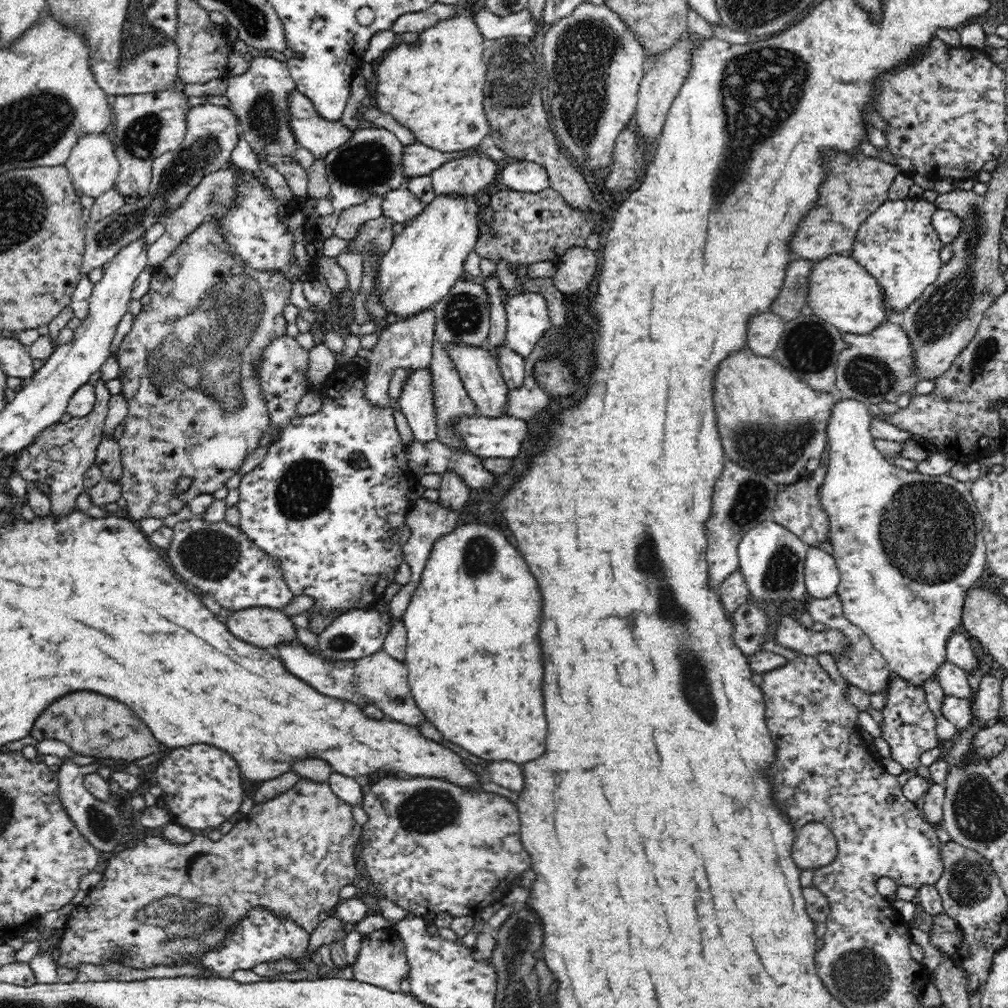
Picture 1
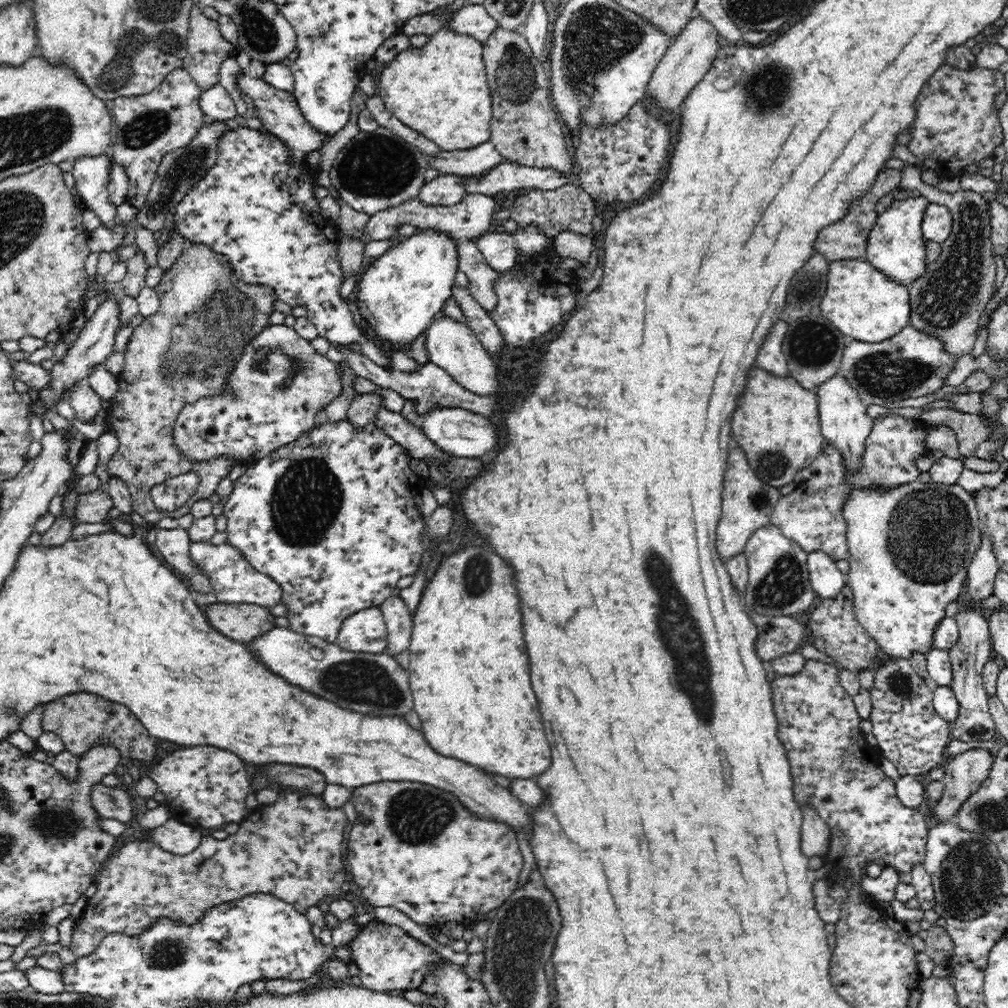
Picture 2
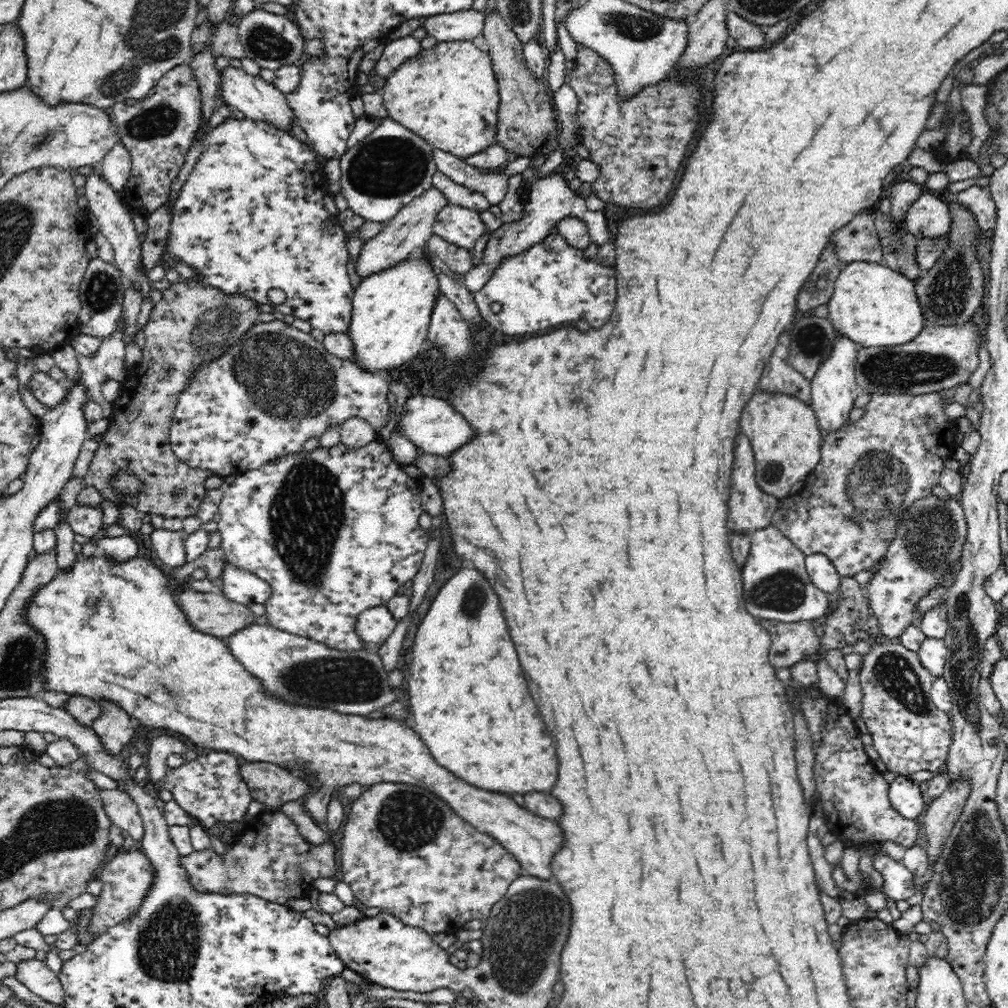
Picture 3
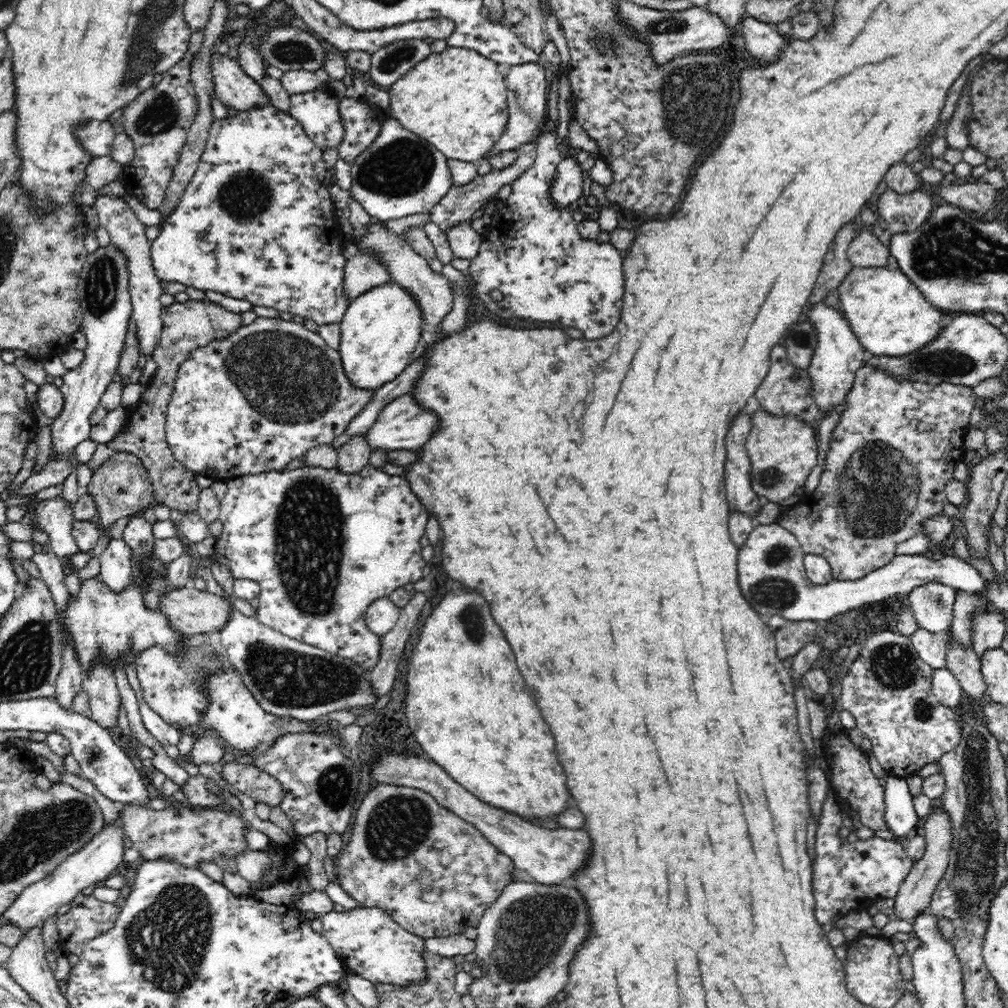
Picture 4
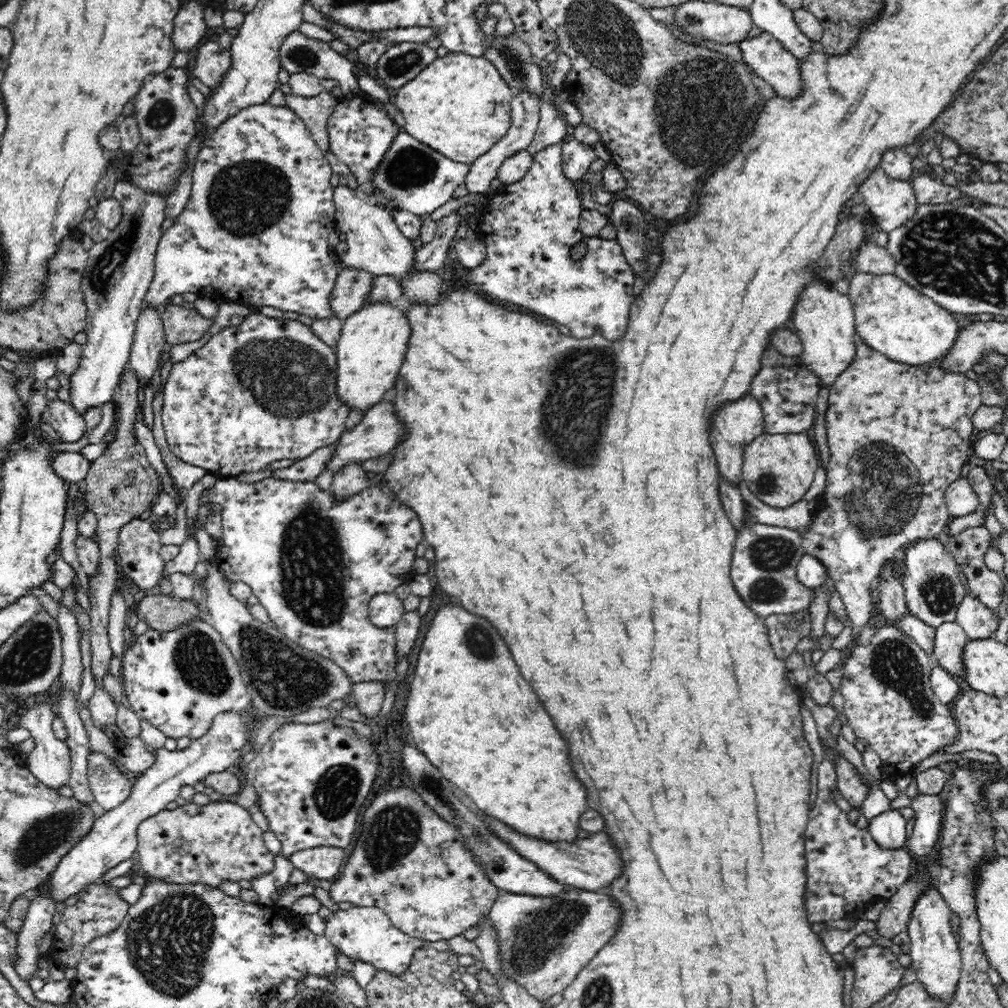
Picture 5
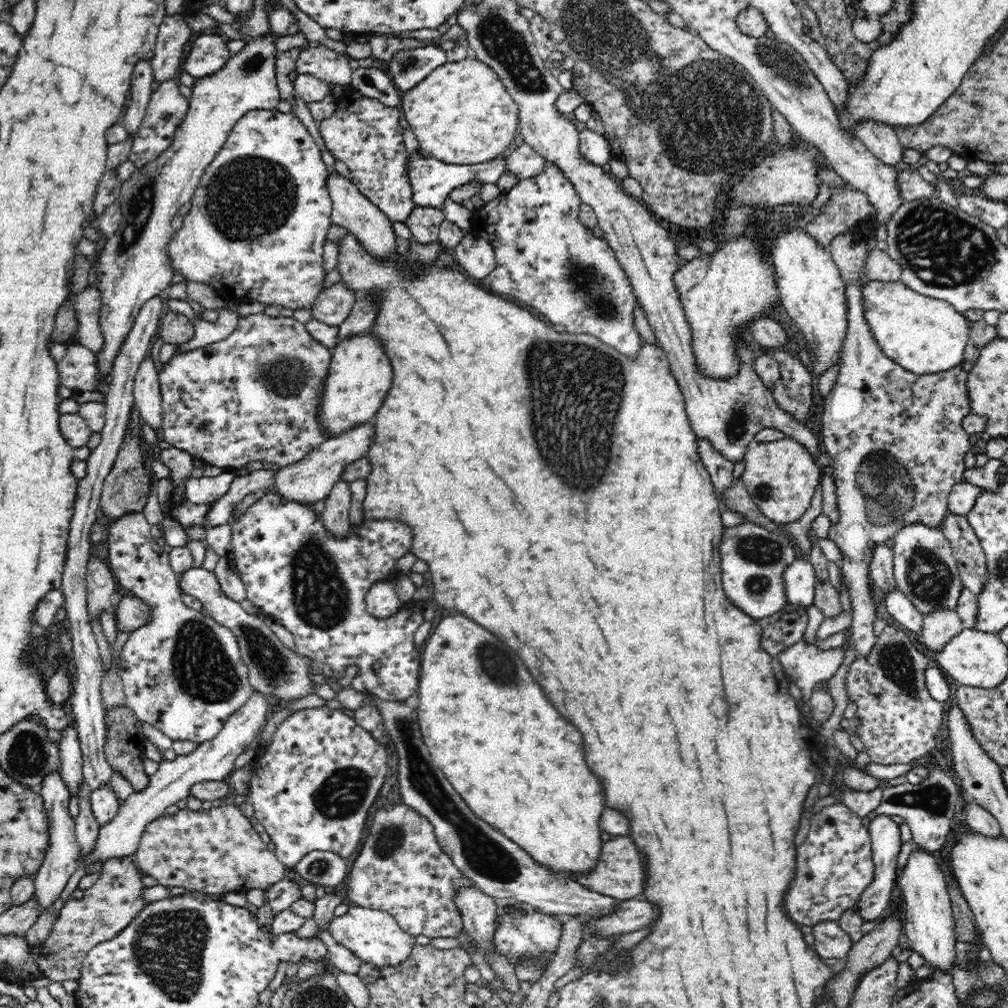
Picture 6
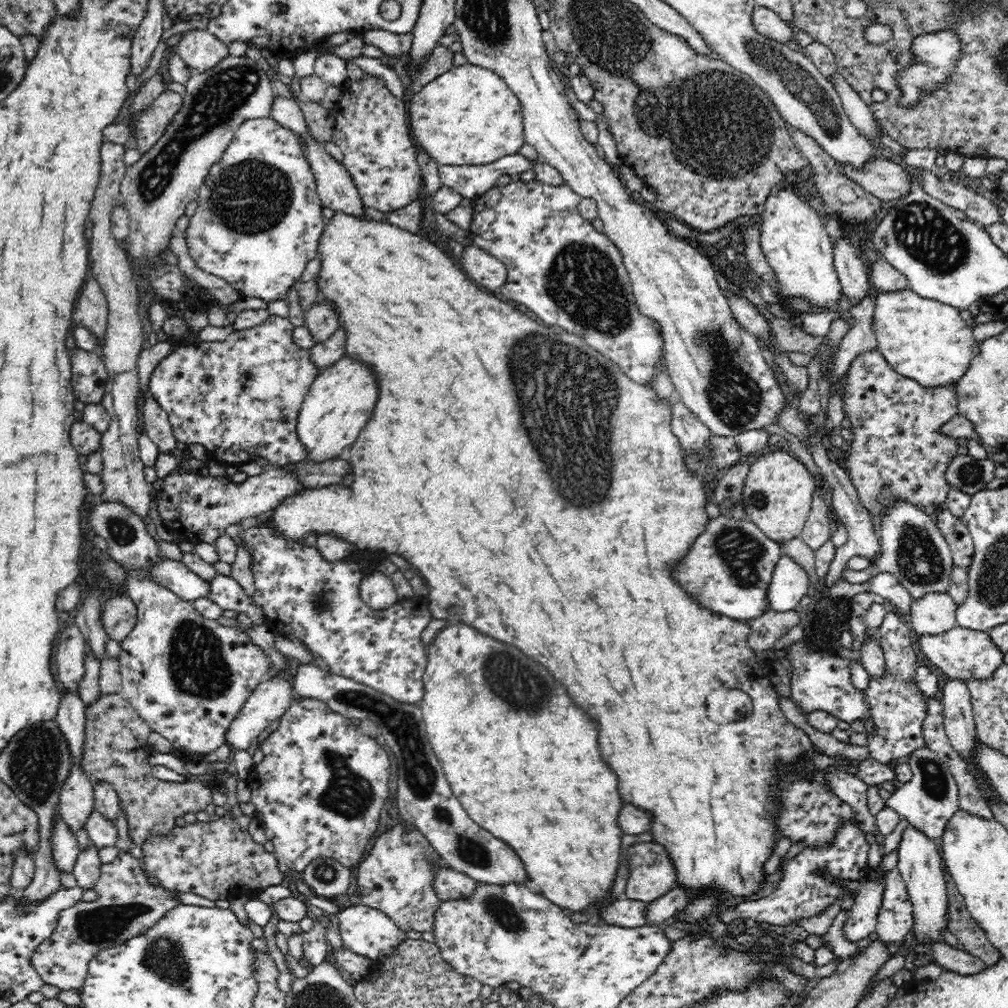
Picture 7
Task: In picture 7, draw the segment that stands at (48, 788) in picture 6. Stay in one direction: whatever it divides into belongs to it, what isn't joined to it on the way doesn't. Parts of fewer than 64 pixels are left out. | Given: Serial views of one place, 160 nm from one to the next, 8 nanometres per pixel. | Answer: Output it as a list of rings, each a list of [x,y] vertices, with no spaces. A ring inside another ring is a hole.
[[[59,813],[55,814],[57,821],[51,836],[53,848],[53,859],[60,872],[72,872],[76,859],[78,858],[78,840],[76,835],[68,829],[68,825],[62,823]]]

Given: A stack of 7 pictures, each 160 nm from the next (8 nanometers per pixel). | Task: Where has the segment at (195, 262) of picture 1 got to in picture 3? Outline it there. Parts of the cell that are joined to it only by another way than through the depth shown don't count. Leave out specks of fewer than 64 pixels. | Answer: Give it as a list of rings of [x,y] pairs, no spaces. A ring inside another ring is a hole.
[[[194,282],[174,283],[164,290],[163,297],[152,308],[146,321],[144,334],[146,334],[146,347],[141,350],[142,361],[130,369],[127,379],[121,384],[117,399],[108,407],[107,417],[110,419],[109,427],[98,442],[98,450],[90,463],[88,474],[83,478],[81,490],[94,487],[101,492],[105,500],[114,503],[129,503],[142,515],[161,515],[164,518],[187,518],[197,515],[199,505],[202,503],[207,489],[204,480],[212,474],[208,471],[198,470],[181,462],[173,452],[169,442],[169,430],[178,395],[194,376],[194,370],[208,360],[222,356],[226,350],[256,324],[258,318],[257,303],[242,295],[227,295],[212,285]],[[128,472],[142,480],[144,490],[139,495],[124,497],[114,491],[109,483],[116,474]]]

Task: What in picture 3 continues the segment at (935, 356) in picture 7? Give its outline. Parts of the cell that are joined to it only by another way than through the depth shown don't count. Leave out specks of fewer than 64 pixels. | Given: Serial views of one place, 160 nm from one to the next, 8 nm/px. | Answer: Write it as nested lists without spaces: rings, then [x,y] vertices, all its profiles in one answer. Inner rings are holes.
[[[856,261],[847,263],[840,271],[835,287],[827,302],[829,320],[839,334],[847,336],[861,347],[895,347],[914,340],[926,327],[925,316],[915,291],[917,280],[910,280],[902,273],[888,268],[883,262],[867,263]]]

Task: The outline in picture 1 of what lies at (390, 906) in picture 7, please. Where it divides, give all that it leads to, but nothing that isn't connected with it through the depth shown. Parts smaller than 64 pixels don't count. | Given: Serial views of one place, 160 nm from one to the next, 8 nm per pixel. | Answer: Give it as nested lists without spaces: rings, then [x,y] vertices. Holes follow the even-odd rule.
[[[382,776],[376,780],[361,781],[362,808],[368,815],[368,820],[360,826],[360,858],[364,862],[364,868],[382,898],[390,900],[394,904],[404,908],[414,916],[424,917],[432,921],[438,913],[448,912],[453,918],[459,916],[475,916],[487,905],[494,904],[504,894],[500,884],[514,881],[522,872],[531,869],[531,858],[521,841],[521,822],[517,806],[510,800],[485,791],[472,791],[462,789],[460,785],[454,785],[448,781],[435,778],[407,777],[398,778]]]

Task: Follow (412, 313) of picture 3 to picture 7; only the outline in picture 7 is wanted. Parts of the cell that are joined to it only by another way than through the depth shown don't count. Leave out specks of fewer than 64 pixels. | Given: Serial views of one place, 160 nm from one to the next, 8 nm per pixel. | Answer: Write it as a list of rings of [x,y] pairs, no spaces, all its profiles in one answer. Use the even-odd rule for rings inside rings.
[[[342,357],[336,364],[322,369],[308,388],[296,420],[296,434],[306,448],[308,461],[324,464],[336,460],[345,448],[352,446],[370,420],[376,400],[378,382],[368,366]]]

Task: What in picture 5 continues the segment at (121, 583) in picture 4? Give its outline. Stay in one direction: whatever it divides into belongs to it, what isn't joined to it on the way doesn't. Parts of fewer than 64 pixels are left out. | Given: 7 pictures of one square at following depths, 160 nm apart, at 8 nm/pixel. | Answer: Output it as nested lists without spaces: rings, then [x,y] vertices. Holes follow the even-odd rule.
[[[118,588],[111,598],[111,607],[109,612],[109,643],[113,654],[122,656],[128,646],[129,632],[126,626],[126,600],[118,592]]]

